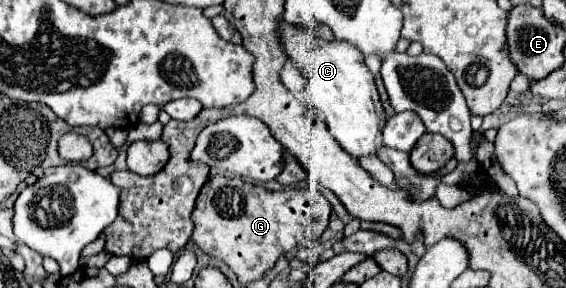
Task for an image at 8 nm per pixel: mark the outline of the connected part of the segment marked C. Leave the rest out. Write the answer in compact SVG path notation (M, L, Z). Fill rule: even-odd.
M284 22L280 32L280 42L286 56L298 64L306 78L306 98L318 112L324 114L330 134L336 138L336 142L348 154L352 154L352 158L360 160L362 156L378 156L378 148L384 144L382 130L386 124L386 112L382 108L374 76L368 72L360 50L342 40L324 42L312 36L310 30Z

